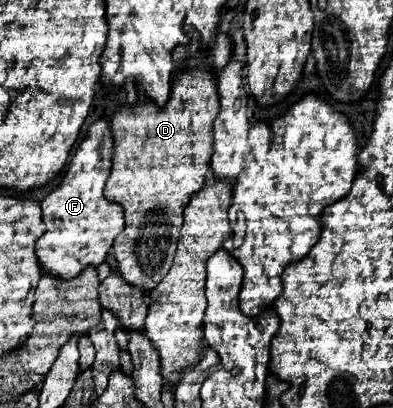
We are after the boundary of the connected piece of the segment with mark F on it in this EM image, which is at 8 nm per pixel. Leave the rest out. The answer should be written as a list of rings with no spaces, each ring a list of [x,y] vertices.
[[[107,118],[95,120],[81,144],[77,146],[61,182],[41,202],[43,222],[47,232],[37,240],[37,256],[41,268],[59,278],[77,276],[85,266],[99,266],[113,240],[123,230],[123,212],[119,204],[103,198],[103,186],[111,172],[113,158],[113,136]]]

